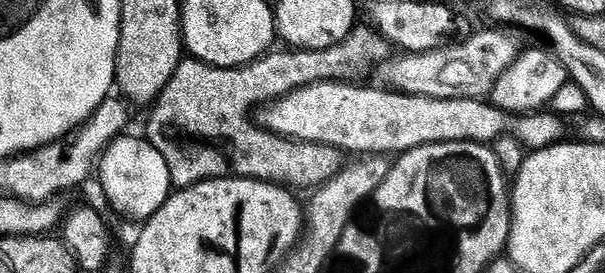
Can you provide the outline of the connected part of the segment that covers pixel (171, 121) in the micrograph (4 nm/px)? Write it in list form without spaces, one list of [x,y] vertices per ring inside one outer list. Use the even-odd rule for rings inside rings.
[[[294,50],[278,51],[271,51],[255,60],[254,63],[240,68],[212,67],[210,64],[200,63],[193,58],[184,58],[178,64],[176,74],[172,76],[168,86],[155,101],[146,132],[144,132],[149,143],[164,158],[168,166],[171,185],[175,189],[190,188],[206,180],[258,179],[279,186],[284,185],[295,189],[304,187],[314,190],[322,187],[342,170],[344,158],[338,148],[303,144],[300,140],[285,140],[283,136],[267,132],[265,129],[258,128],[257,125],[245,124],[246,116],[250,111],[251,115],[259,106],[265,106],[299,87],[299,53]]]

